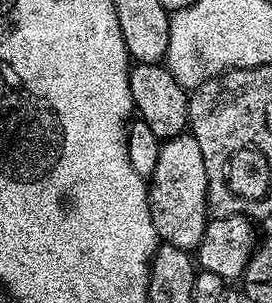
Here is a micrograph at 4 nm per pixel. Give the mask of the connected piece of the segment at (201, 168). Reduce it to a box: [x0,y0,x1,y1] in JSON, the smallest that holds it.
[147,131,209,251]

